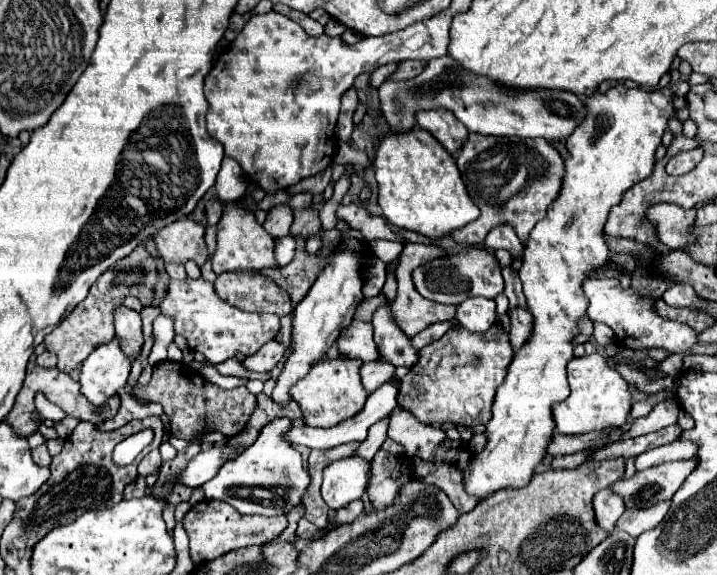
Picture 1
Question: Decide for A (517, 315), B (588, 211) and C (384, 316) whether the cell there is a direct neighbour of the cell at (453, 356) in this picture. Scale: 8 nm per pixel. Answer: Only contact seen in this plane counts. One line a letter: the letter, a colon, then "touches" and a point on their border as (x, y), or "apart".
A: touches (509, 341)
B: touches (498, 386)
C: touches (417, 359)

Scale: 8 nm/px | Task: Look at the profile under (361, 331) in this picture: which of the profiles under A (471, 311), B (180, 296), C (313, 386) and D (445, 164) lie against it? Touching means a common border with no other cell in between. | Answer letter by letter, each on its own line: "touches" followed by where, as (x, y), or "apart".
A: apart
B: apart
C: touches (355, 358)
D: apart

